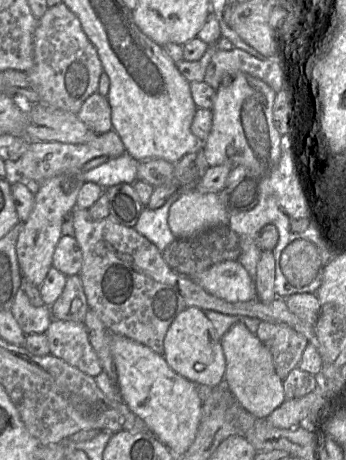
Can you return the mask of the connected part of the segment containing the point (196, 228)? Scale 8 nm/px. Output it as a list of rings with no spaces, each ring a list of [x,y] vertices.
[[[184,190],[171,205],[168,225],[175,238],[190,238],[208,229],[229,226],[229,215],[217,193]]]

